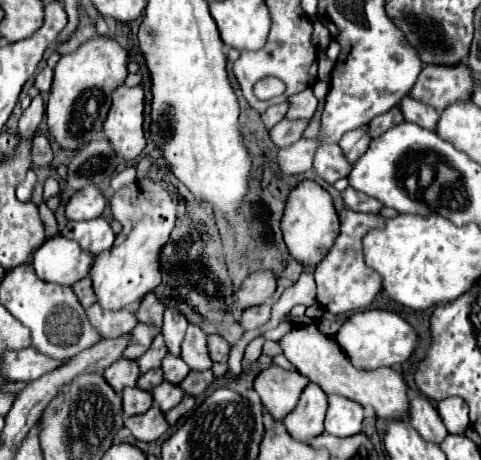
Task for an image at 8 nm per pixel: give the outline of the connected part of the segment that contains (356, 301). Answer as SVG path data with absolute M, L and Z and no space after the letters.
M344 209L340 213L340 235L336 237L332 249L324 255L324 259L318 263L318 269L314 273L316 285L318 285L318 303L332 315L344 315L356 309L366 309L376 293L382 289L382 281L374 269L370 269L364 263L362 255L362 237L374 229L382 227L384 219L380 215L370 213L354 213L350 209Z

